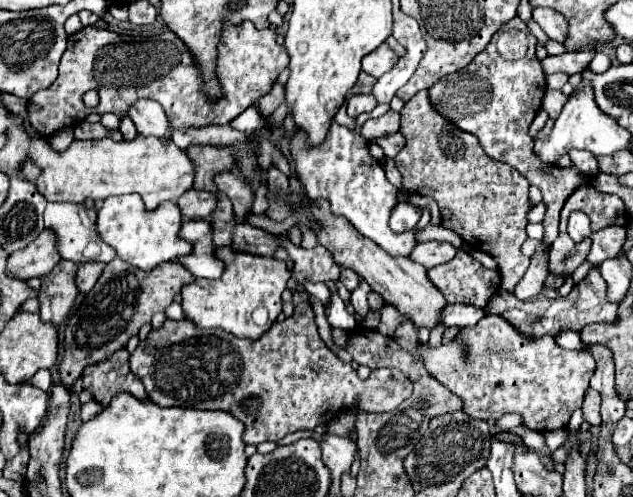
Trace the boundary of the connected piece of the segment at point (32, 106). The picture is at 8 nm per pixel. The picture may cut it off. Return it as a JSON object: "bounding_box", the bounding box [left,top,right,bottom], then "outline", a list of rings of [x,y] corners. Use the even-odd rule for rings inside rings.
{"bounding_box":[27,23,287,137],"outline":[[[225,23],[217,59],[217,75],[225,89],[225,97],[217,103],[209,103],[205,99],[205,93],[201,91],[201,75],[189,49],[171,31],[143,39],[117,35],[109,29],[83,27],[67,39],[67,51],[59,65],[57,83],[47,87],[45,91],[37,91],[27,101],[27,117],[37,133],[41,133],[43,137],[51,137],[61,129],[75,127],[91,111],[97,111],[101,115],[115,113],[119,117],[127,117],[129,107],[137,99],[145,97],[161,103],[173,129],[185,131],[189,127],[227,125],[259,97],[267,95],[277,75],[287,65],[287,49],[285,45],[277,43],[277,35],[273,29],[259,31],[253,27],[253,23]],[[89,89],[97,89],[101,97],[95,109],[87,109],[81,99],[81,95]]]}

